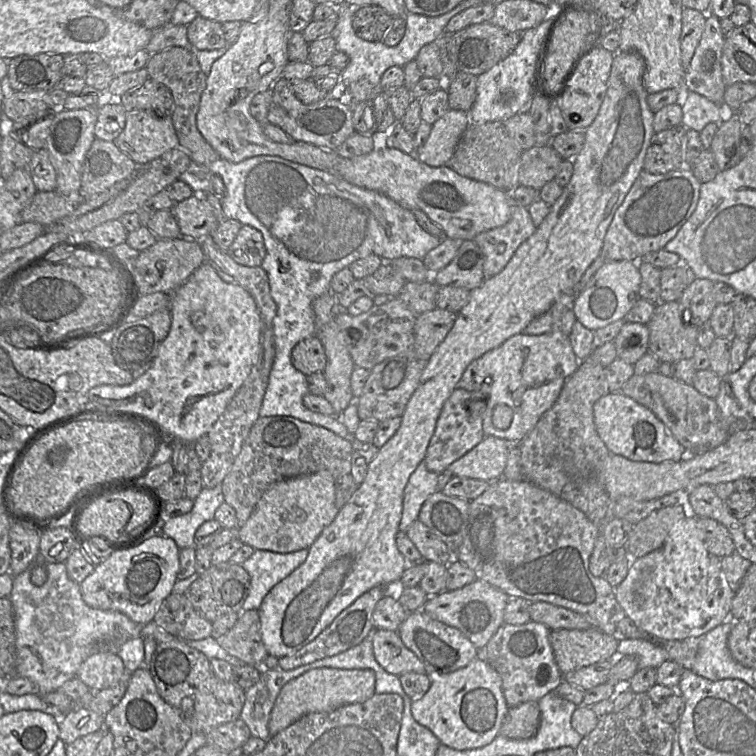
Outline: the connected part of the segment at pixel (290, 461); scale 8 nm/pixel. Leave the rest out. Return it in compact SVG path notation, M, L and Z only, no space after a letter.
M291 416L259 417L253 424L242 449L230 471L221 483L225 503L234 508L238 529L249 519L264 492L275 482L300 475L329 473L335 485L335 504L338 509L345 505L358 485L351 474L352 443L332 431Z

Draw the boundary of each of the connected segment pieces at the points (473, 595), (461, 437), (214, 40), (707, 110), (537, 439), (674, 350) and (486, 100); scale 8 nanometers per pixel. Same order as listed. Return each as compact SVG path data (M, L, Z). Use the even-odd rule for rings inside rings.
M476 579L460 589L429 596L421 610L431 618L460 630L477 648L481 648L504 624L504 610L509 599L503 591Z
M455 388L443 404L423 460L429 471L443 472L451 463L461 458L483 440L485 434L482 428L482 414L485 409L486 395L482 392ZM472 410L474 419L472 418Z
M198 15L186 28L188 40L195 50L217 50L228 45L219 22Z
M688 91L686 94L682 112L682 125L698 132L711 122L722 121L721 105L692 91Z
M589 355L581 361L578 369L566 380L552 407L541 416L534 428L517 442L524 479L570 503L598 525L610 516L611 499L598 479L598 471L610 452L597 433L593 406L599 398L608 393L610 391L605 367L595 362Z
M679 301L656 303L646 325L649 329L648 351L661 362L691 359L699 347L698 327L682 320Z
M548 19L523 32L520 43L508 57L476 77L476 98L468 111L470 123L504 121L517 113L528 113L533 99L530 91L530 80L537 53L547 30L547 24Z

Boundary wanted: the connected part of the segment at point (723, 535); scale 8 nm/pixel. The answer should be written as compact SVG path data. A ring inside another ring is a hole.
M696 516L697 526L703 532L703 541L711 555L720 558L733 554L735 545L728 529L720 522L702 516Z

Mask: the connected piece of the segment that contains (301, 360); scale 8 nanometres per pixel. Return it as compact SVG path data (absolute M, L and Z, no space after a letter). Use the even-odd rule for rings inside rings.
M317 336L308 337L299 341L291 352L293 366L304 375L323 372L327 356L324 347Z

